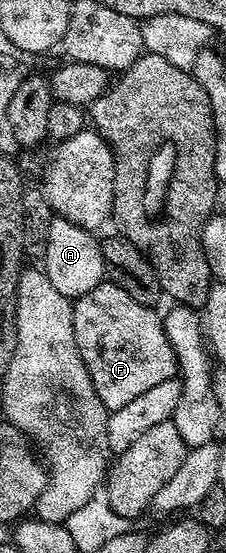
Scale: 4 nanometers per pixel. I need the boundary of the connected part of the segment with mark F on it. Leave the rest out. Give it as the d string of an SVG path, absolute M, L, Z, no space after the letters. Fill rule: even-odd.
M103 281L96 289L73 300L73 305L76 345L88 369L88 377L92 377L92 385L107 411L124 409L124 405L136 401L140 393L148 393L148 389L160 385L160 381L168 381L179 374L176 353L165 335L163 316L157 315L153 306L136 301L136 297L109 281Z

